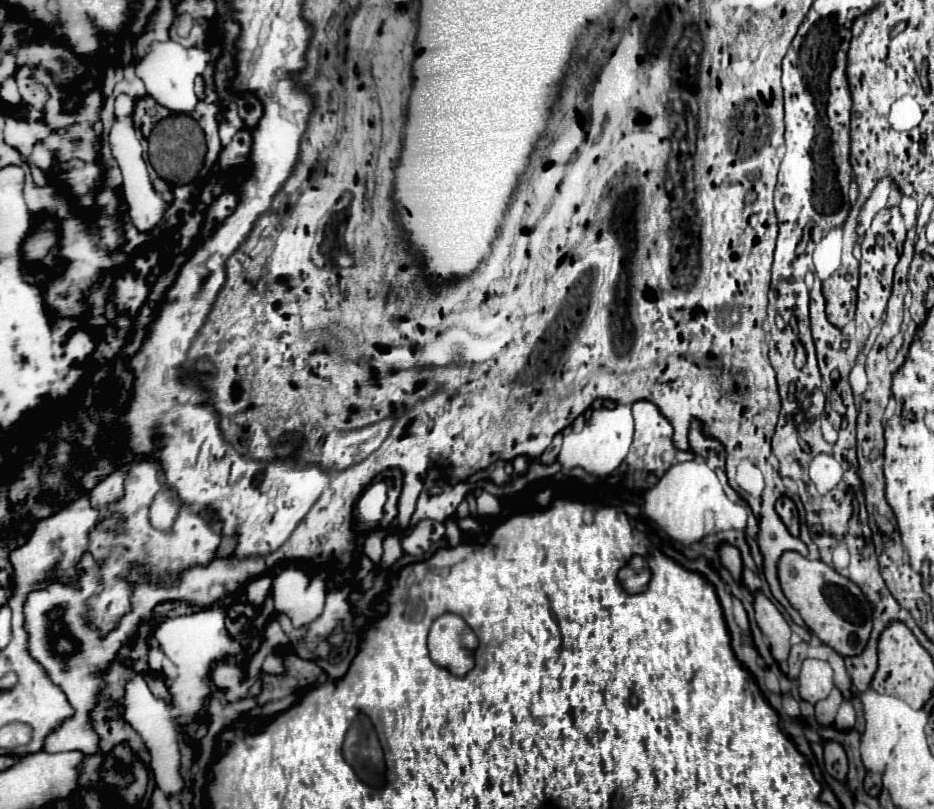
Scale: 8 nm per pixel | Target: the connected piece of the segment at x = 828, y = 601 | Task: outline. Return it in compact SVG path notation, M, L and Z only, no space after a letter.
M785 551L779 561L779 579L785 597L801 613L805 625L841 657L857 657L865 651L873 629L873 607L863 591L823 561L811 561L795 551Z

